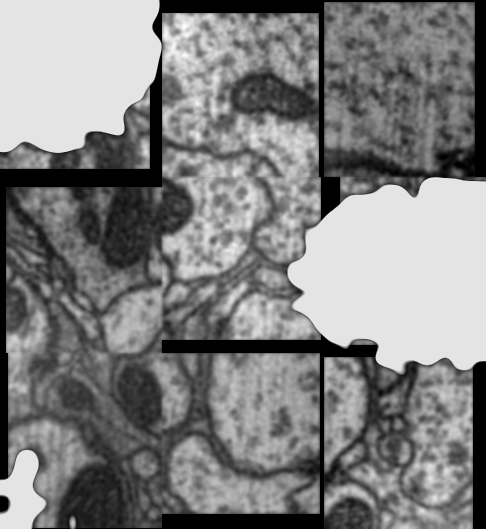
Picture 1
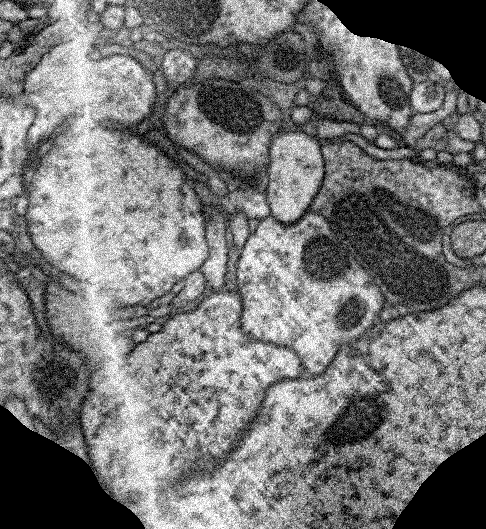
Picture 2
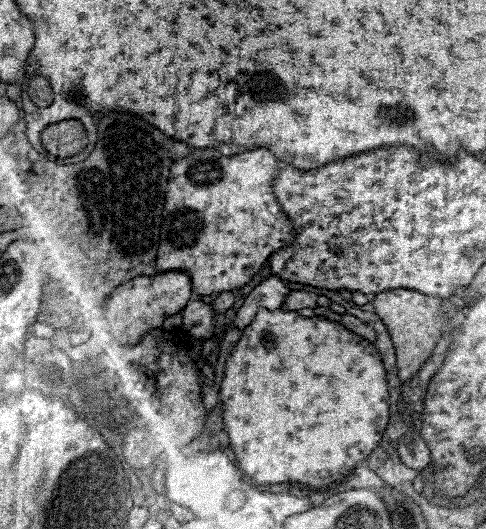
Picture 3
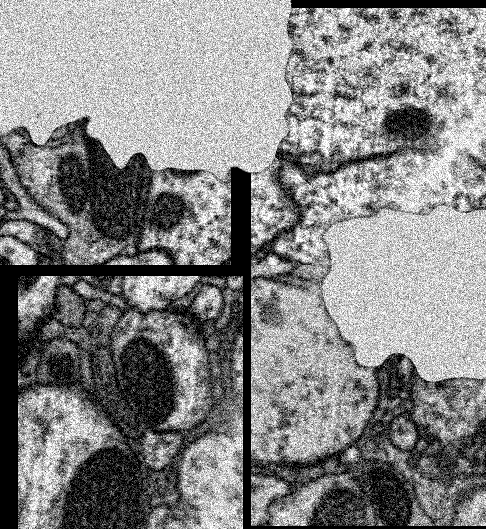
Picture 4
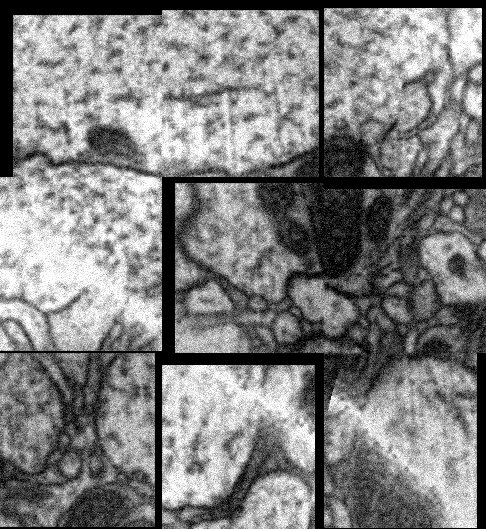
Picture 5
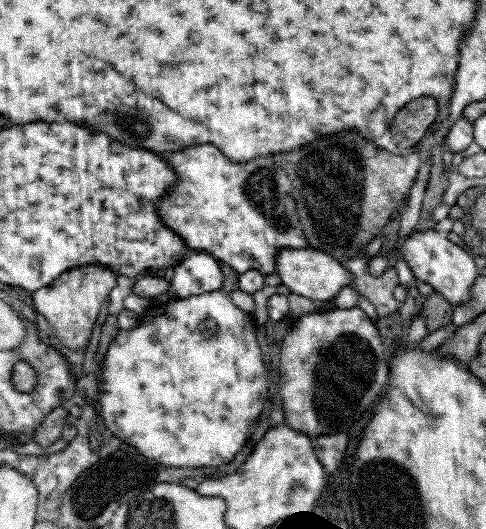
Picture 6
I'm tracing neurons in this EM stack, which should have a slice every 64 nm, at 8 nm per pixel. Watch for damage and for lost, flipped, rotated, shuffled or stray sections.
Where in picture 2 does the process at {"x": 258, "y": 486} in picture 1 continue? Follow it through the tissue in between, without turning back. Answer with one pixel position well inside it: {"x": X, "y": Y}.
{"x": 118, "y": 88}

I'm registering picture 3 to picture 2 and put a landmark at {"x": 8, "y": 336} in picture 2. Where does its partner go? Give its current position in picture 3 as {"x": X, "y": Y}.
{"x": 469, "y": 378}

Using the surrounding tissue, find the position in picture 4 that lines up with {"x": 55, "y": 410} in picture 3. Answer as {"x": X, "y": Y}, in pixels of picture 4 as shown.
{"x": 71, "y": 410}

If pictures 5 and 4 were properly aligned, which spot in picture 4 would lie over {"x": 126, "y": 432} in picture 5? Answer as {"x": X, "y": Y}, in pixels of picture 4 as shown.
{"x": 348, "y": 401}

